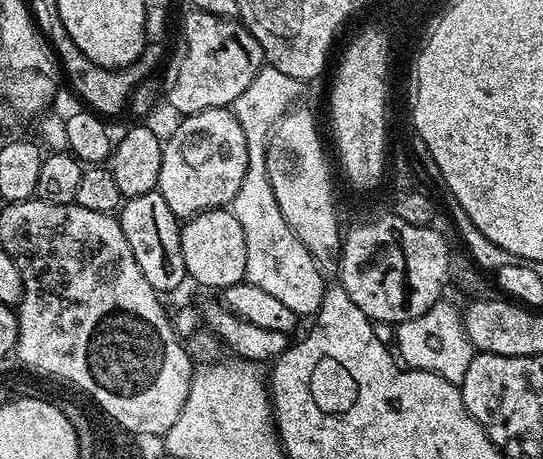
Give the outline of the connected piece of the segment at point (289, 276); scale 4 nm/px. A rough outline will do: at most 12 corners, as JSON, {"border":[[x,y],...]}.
{"border":[[266,64],[232,109],[248,164],[228,208],[245,281],[318,313],[328,282],[281,215],[270,136],[304,86]]}

